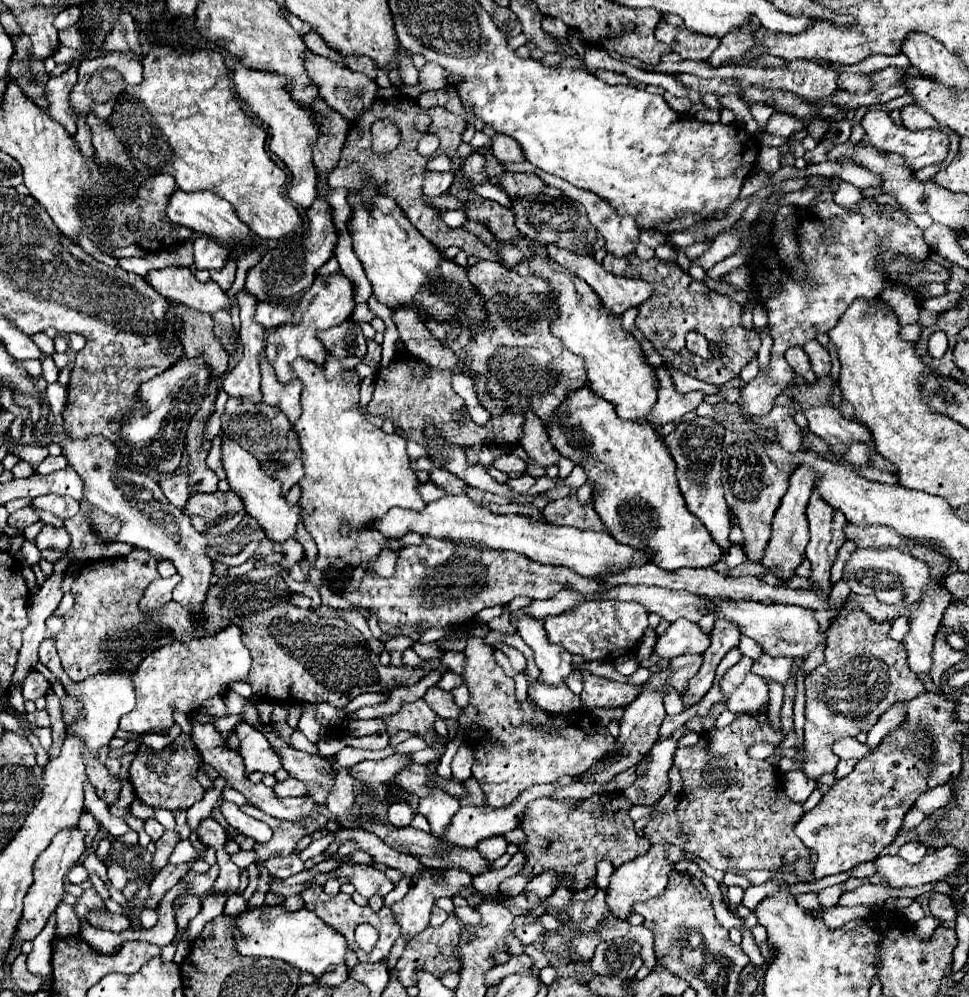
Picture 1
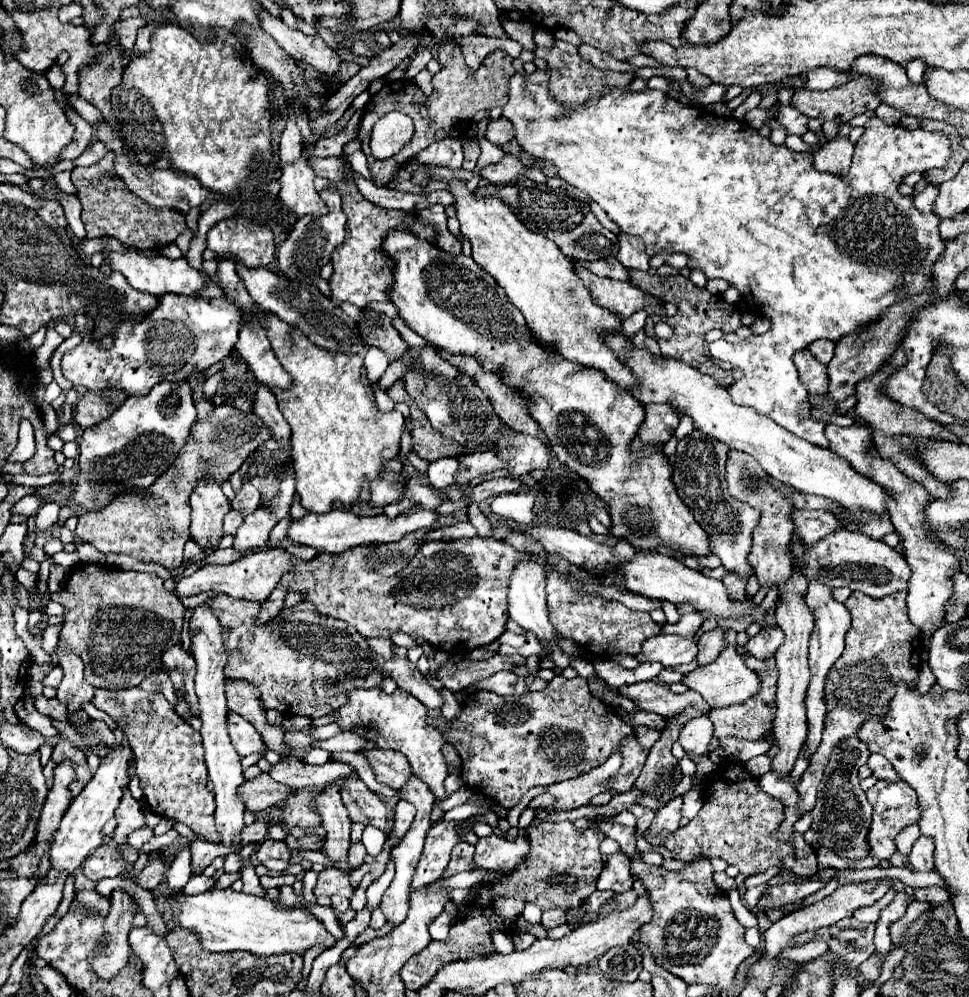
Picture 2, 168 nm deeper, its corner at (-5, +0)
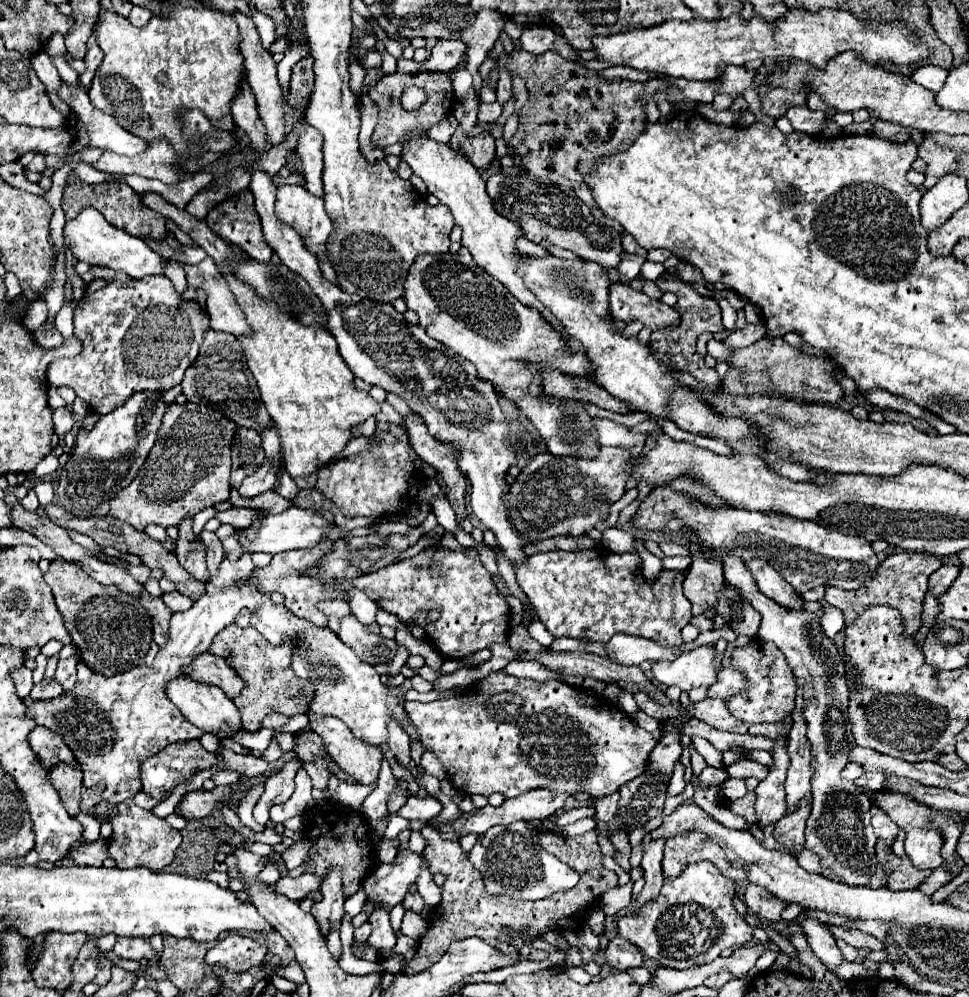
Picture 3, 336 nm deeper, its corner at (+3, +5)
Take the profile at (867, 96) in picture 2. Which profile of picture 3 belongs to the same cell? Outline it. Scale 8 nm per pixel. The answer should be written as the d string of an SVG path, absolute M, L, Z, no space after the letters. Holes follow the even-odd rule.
M774 88L770 94L766 96L758 96L760 98L760 108L766 116L772 118L780 118L788 112L788 108L792 106L804 106L806 104L806 96L804 94L792 94L784 88Z

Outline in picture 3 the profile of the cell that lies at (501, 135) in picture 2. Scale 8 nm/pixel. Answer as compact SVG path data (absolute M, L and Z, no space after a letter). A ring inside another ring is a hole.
M492 102L492 104L480 104L480 108L478 108L478 120L482 120L482 122L494 122L494 120L498 120L500 118L500 114L502 114L502 106L498 104L498 102Z

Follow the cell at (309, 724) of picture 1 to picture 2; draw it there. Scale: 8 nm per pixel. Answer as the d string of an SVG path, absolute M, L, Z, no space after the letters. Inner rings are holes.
M312 748L303 762L309 765L321 765L330 759L330 753L320 748Z

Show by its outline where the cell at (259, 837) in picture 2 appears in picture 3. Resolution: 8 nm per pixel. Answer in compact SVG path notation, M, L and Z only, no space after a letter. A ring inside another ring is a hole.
M294 758L294 760L288 760L276 774L268 776L266 790L264 790L262 798L258 800L258 804L254 808L254 820L258 824L264 826L268 822L270 806L282 804L292 796L292 792L294 792L294 776L300 770L300 766L302 766L302 762L298 758Z

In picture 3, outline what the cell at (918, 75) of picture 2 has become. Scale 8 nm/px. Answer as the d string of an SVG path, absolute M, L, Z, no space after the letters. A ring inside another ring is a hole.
M922 66L910 78L916 84L920 84L920 86L932 90L932 92L936 92L936 90L940 90L944 86L946 76L948 76L948 70L944 70L944 68L938 68L938 66Z

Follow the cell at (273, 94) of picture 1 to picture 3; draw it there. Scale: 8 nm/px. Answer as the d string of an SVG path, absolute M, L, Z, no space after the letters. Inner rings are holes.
M280 186L276 198L276 216L286 226L298 230L304 248L326 258L326 238L332 232L332 222L324 210L324 200L308 194L304 186Z

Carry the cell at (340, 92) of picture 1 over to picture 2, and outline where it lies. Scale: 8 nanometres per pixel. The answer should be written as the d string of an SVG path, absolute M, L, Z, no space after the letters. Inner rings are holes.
M260 9L260 25L292 59L310 65L322 75L338 77L342 59L320 37L308 37L302 31L286 27L280 17L270 15L266 9Z

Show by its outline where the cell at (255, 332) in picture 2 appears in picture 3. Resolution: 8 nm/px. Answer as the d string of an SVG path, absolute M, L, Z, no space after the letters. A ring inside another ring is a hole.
M206 256L196 266L184 266L188 288L200 288L206 292L206 310L210 316L210 326L234 336L252 334L248 330L244 312L236 304L234 294L230 292L224 276L218 272L216 262Z

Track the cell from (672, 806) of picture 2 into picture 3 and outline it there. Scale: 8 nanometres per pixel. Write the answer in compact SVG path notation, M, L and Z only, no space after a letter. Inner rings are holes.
M652 840L644 846L644 858L642 858L642 868L644 868L644 888L638 896L634 896L632 900L632 908L626 912L628 914L636 914L636 910L640 910L640 906L652 902L652 898L656 898L656 894L660 894L660 886L664 884L664 874L662 874L662 850L664 850L664 840Z

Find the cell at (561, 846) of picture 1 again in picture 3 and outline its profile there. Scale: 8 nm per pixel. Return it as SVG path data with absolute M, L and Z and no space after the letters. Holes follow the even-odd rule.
M424 826L422 836L430 844L424 850L424 856L430 862L430 870L444 874L446 880L442 884L442 900L430 916L428 932L418 940L416 956L406 968L408 974L426 970L428 966L432 966L432 962L442 958L442 954L448 950L452 942L464 940L470 936L484 938L484 942L488 942L490 946L496 946L496 950L500 950L502 954L518 956L520 948L530 946L532 938L542 938L542 928L546 928L546 932L556 932L558 946L566 948L566 940L562 938L562 934L576 930L576 926L580 926L584 914L588 912L588 908L592 908L596 898L600 898L606 890L618 886L618 876L602 866L596 828L590 830L588 834L574 837L562 836L556 832L540 832L540 846L552 852L558 860L568 864L572 870L576 870L580 874L580 882L572 890L566 890L562 894L550 896L548 900L536 900L536 902L488 894L482 878L474 870L468 854L462 852L458 842L442 840L440 834L436 834L436 830L428 826Z

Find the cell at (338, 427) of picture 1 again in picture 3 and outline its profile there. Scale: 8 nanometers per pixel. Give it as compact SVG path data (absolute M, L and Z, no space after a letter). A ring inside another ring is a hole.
M218 264L238 306L246 314L252 336L236 338L246 354L248 368L254 374L262 402L268 408L280 434L284 466L292 478L308 476L330 464L352 438L350 428L380 412L380 404L354 386L354 374L340 358L336 340L322 326L304 326L290 314L284 314L276 302L264 302L252 286L232 274L232 266Z

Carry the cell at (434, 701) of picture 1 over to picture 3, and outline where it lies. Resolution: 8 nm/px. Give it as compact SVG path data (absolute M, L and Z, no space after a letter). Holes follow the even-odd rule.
M348 614L340 620L338 638L350 646L356 656L368 664L372 664L380 674L388 672L388 664L396 654L398 642L388 640L378 632L378 624L362 624L354 614Z

